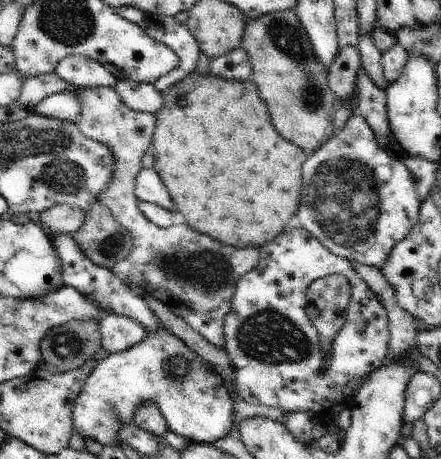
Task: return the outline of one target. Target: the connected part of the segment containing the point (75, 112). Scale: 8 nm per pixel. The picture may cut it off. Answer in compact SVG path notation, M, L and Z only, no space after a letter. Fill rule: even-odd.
M75 87L72 92L52 94L45 97L32 112L60 121L76 122L81 113L81 101L79 102L77 98L77 89Z

